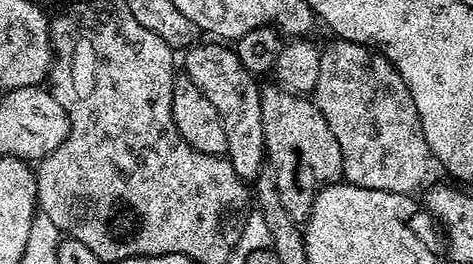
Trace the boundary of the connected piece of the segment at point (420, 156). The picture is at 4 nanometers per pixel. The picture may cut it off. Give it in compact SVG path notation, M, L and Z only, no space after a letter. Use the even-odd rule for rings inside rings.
M332 40L328 47L324 46L314 101L322 116L326 116L326 124L330 124L334 140L338 140L338 148L342 148L343 177L353 186L374 188L378 192L412 194L429 181L428 169L434 166L434 159L422 132L418 108L414 108L414 96L410 96L410 88L406 88L402 76L398 76L388 59L373 47L343 40Z

